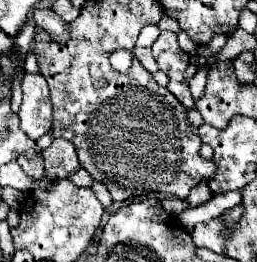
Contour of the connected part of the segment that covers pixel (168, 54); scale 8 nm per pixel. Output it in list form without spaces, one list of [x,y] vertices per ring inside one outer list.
[[[160,32],[152,50],[154,50],[154,58],[156,58],[160,70],[170,80],[182,82],[184,70],[188,68],[188,62],[190,62],[190,56],[184,50],[180,50],[176,34],[174,32]]]

